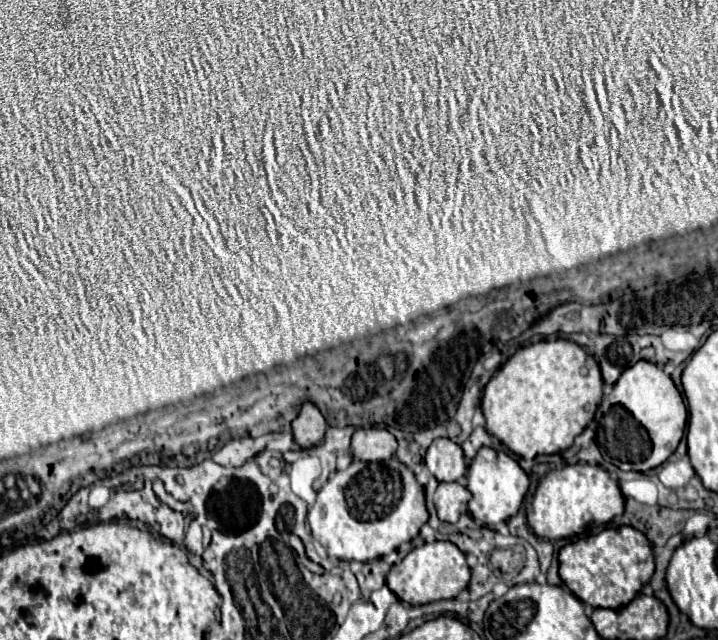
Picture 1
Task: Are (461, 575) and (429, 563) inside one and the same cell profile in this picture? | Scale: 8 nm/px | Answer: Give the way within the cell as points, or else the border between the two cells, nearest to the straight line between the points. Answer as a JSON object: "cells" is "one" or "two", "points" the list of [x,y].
{"cells":"one","points":[[445,562]]}

